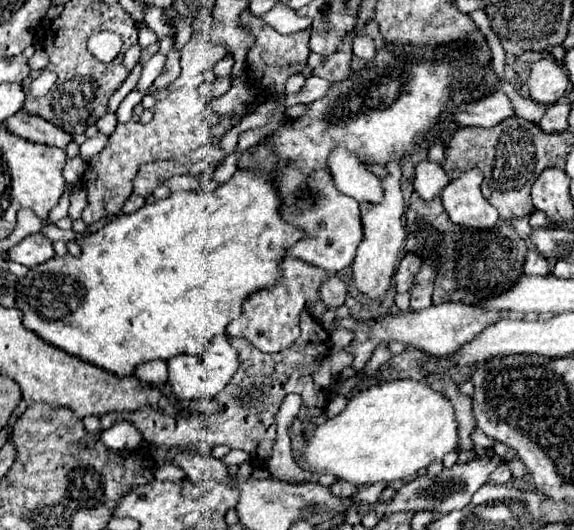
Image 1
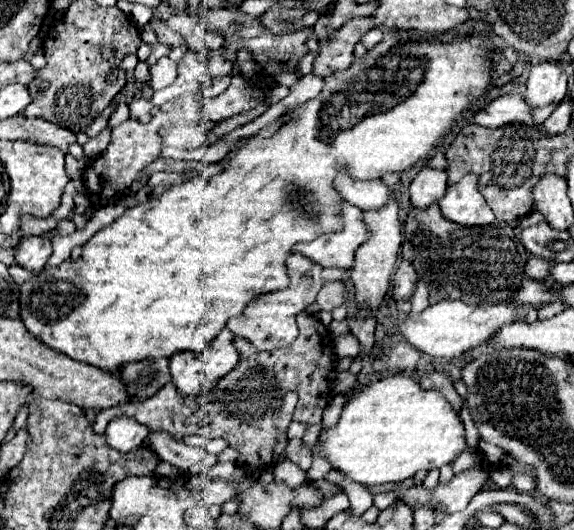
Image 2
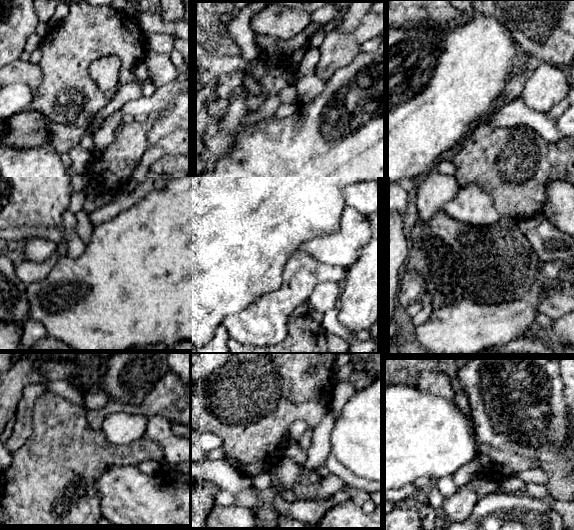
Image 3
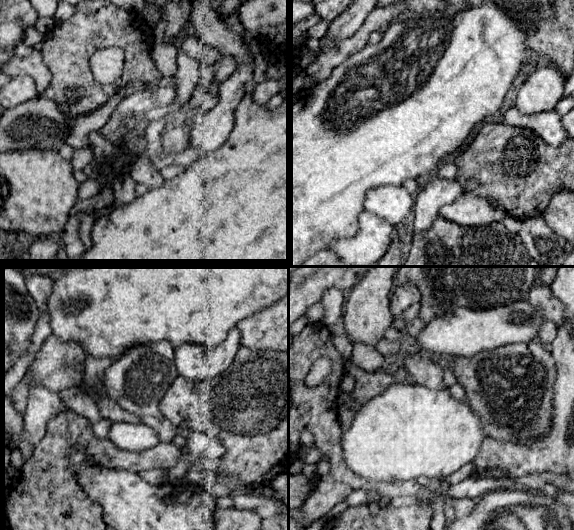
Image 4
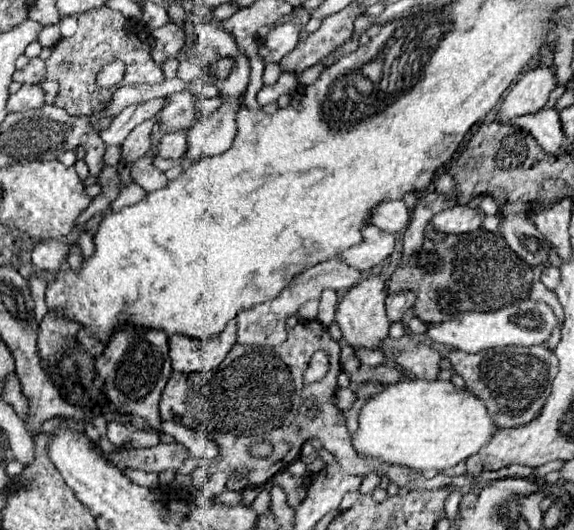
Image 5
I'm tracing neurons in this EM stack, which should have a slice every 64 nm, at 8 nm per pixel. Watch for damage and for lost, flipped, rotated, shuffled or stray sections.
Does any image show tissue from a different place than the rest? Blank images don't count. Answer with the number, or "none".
none

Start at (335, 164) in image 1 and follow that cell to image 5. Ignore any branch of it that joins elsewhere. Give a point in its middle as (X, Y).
(393, 217)

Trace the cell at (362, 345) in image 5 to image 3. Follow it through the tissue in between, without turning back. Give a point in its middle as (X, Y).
(360, 304)

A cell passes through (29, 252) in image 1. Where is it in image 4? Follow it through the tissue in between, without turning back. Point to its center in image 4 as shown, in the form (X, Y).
(44, 251)

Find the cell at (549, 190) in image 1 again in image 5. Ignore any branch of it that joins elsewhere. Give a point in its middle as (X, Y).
(553, 223)

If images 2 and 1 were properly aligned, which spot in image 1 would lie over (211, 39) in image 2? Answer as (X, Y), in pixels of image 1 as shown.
(213, 36)

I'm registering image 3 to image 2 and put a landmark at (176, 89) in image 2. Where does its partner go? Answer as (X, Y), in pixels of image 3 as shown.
(172, 89)

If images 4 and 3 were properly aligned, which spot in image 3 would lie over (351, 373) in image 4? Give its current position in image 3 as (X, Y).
(345, 367)

